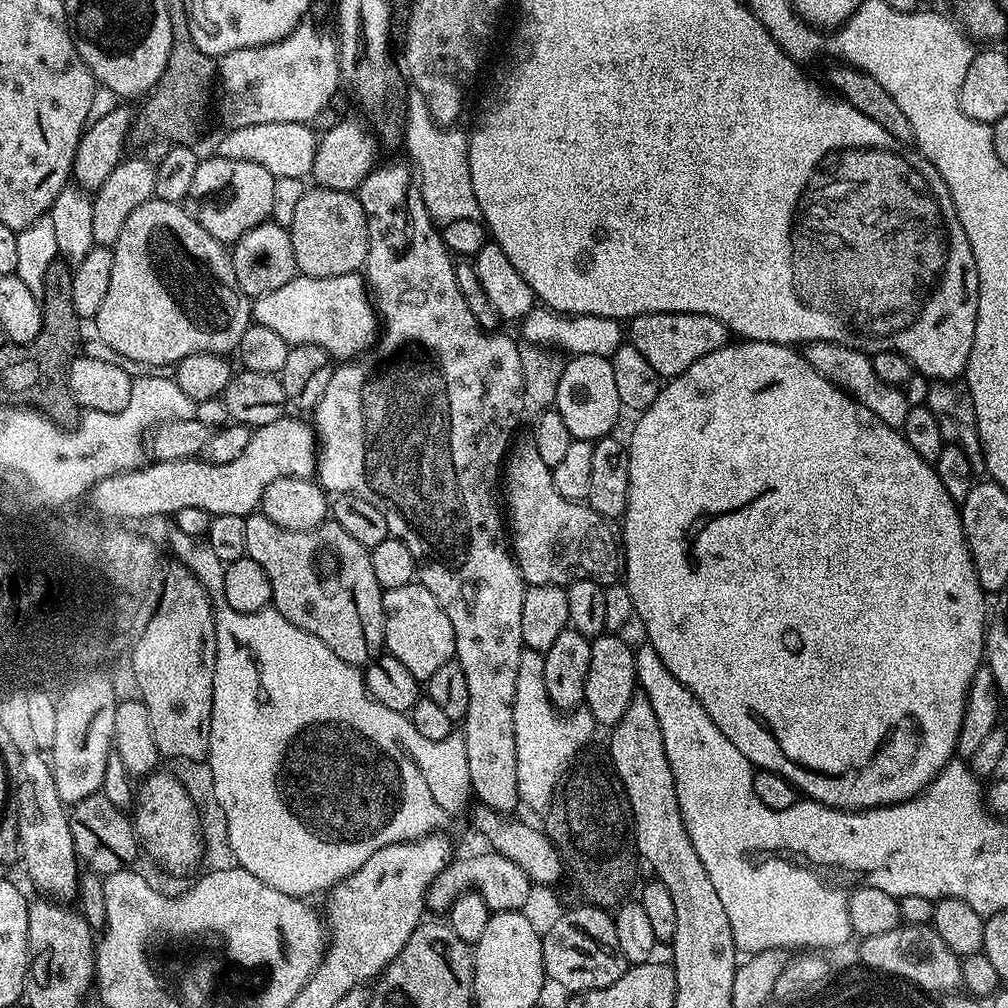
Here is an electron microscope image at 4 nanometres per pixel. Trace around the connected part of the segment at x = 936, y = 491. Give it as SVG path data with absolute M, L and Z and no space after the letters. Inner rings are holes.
M744 340L729 342L724 347L714 350L714 354L706 354L706 358L698 358L685 372L671 377L661 387L658 398L645 412L639 413L636 425L632 428L632 440L627 441L628 457L630 458L630 490L626 510L622 517L622 543L624 545L624 571L626 583L630 590L630 598L634 598L636 616L644 623L644 632L652 643L655 659L661 660L702 702L702 710L710 714L714 726L742 750L742 754L757 769L765 768L782 774L807 799L825 804L831 808L845 810L863 810L866 808L881 808L883 804L900 804L904 800L913 800L927 789L932 779L938 775L956 756L958 730L962 730L964 707L968 701L968 692L972 688L974 674L982 666L984 658L984 630L986 627L986 608L984 612L984 587L978 582L978 574L974 570L972 555L962 530L962 518L957 501L946 494L946 486L942 486L942 478L938 478L935 467L929 461L923 460L914 451L914 446L906 442L903 431L886 426L866 406L862 406L853 396L843 392L839 386L830 383L795 347L786 344L771 344L761 340Z

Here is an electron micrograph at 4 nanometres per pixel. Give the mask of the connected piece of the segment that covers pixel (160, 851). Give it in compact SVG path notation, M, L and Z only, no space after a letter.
M157 770L139 781L134 792L134 827L139 847L144 848L168 872L188 872L204 852L200 812L188 788L176 776Z

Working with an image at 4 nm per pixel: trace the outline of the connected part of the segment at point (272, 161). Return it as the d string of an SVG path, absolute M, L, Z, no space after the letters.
M262 122L258 126L229 128L223 133L225 136L217 142L214 152L215 155L230 158L234 162L254 162L254 166L266 166L266 170L270 170L270 174L276 179L304 180L314 166L314 154L318 143L317 133L312 133L310 129L308 124L299 124L298 122Z

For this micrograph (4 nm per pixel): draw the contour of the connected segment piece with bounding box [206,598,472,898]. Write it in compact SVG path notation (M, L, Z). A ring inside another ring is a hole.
M220 598L214 604L216 614L216 665L214 666L214 698L212 699L212 717L210 718L210 746L208 747L208 755L206 757L206 765L212 771L212 792L216 795L216 800L220 803L220 808L224 811L224 824L228 827L228 844L232 847L232 856L237 865L245 868L250 874L254 874L254 878L262 878L262 882L266 886L274 886L274 890L278 890L282 894L290 894L291 896L299 896L301 898L311 897L311 892L327 893L329 888L333 888L339 880L345 880L350 874L354 874L354 870L358 870L370 858L370 854L374 854L374 850L382 850L391 844L401 844L404 840L419 840L422 836L435 833L443 824L448 824L460 811L464 808L464 803L470 800L470 774L466 766L466 746L464 745L464 737L460 734L447 736L442 742L430 742L430 738L422 738L422 734L418 734L418 730L414 730L411 719L403 712L395 712L386 706L382 706L378 701L372 704L344 704L344 700L352 700L352 696L344 696L344 666L346 662L342 662L342 658L338 658L338 654L334 654L334 650L330 650L330 646L323 644L318 638L314 638L314 634L310 634L306 630L302 630L298 626L294 626L294 622L290 622L275 608L269 606L263 608L261 612L236 612L233 608L229 608L228 603ZM272 728L296 728L296 756L288 756L288 748L272 748Z

